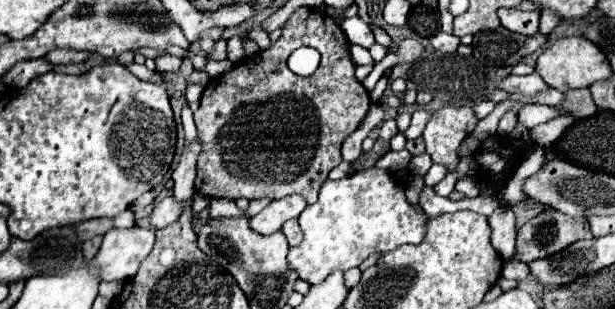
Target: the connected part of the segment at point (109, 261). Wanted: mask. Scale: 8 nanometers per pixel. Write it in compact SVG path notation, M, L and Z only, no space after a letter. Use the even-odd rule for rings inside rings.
M133 226L129 230L109 230L95 256L103 280L129 280L139 272L141 262L155 244L155 232Z

